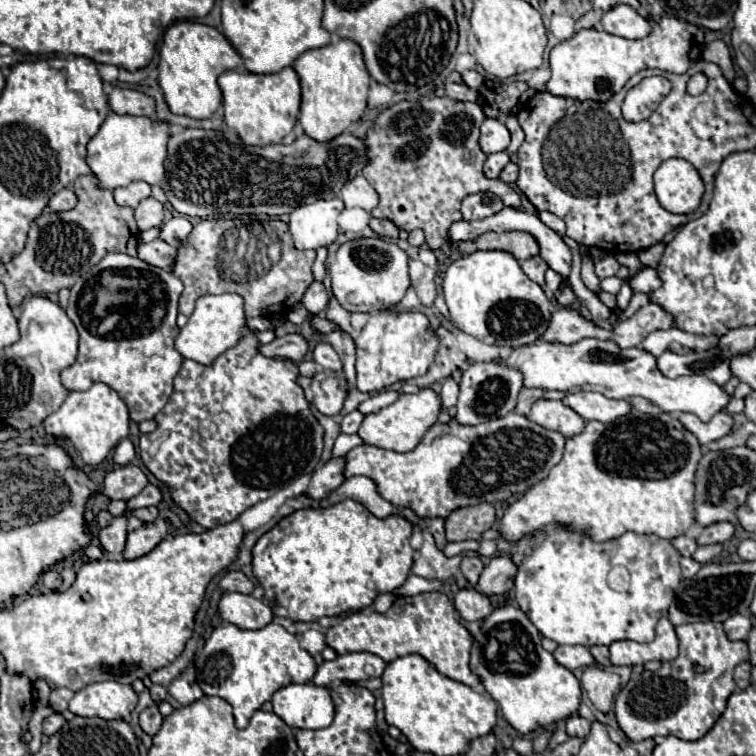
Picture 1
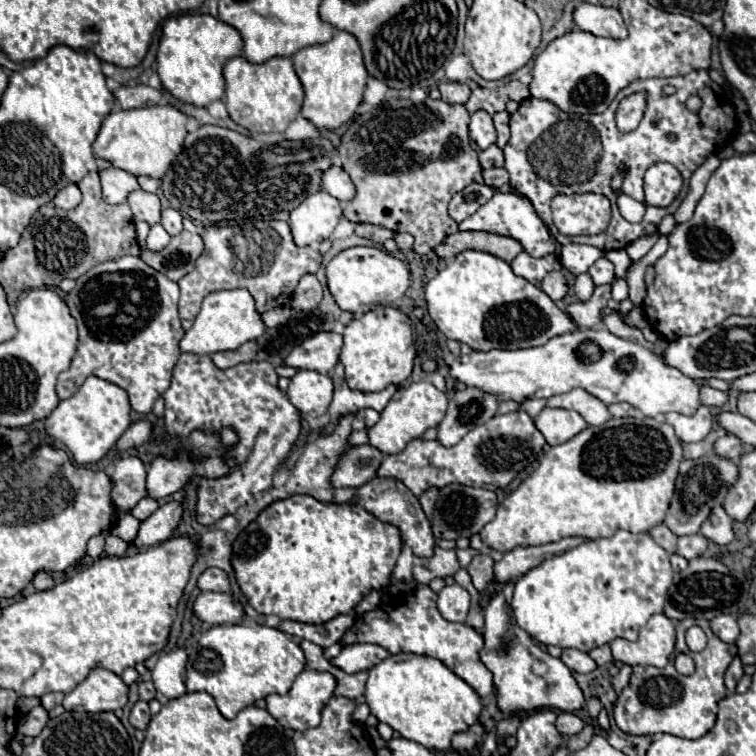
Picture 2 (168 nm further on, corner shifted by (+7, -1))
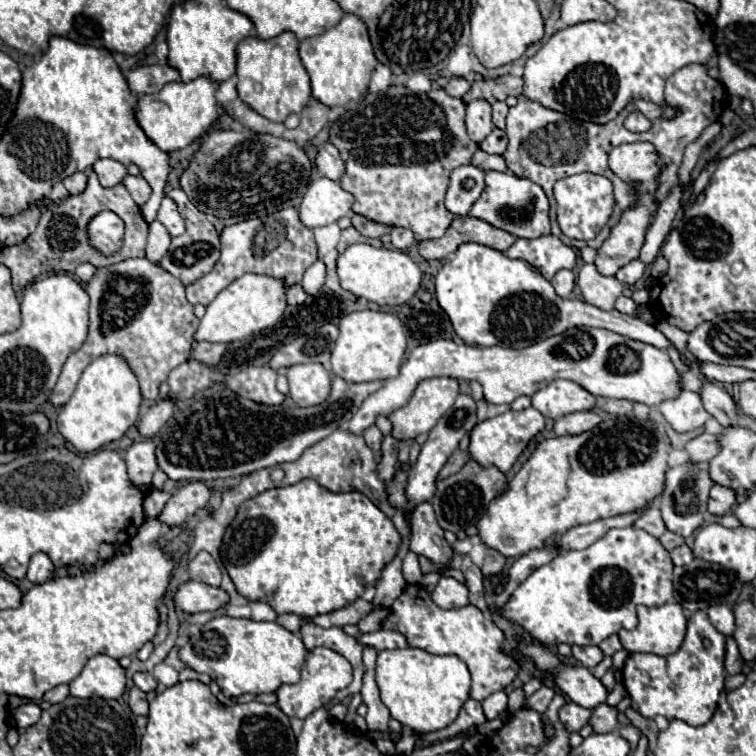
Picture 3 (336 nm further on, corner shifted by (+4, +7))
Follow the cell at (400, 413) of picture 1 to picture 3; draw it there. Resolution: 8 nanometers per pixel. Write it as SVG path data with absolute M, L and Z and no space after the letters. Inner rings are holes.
M454 378L422 380L408 404L388 416L392 422L392 436L400 442L406 442L422 432L430 432L438 418L454 404L458 392L458 382Z

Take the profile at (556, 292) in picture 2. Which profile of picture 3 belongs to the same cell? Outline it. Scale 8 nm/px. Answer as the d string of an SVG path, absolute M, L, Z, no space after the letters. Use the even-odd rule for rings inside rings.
M560 270L556 272L556 276L552 278L552 286L556 290L558 296L566 298L572 294L572 288L574 288L574 272L572 270Z

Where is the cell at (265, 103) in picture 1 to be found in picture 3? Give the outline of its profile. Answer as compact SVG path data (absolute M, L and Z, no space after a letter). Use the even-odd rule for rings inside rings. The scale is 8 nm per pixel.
M284 32L272 40L244 38L236 48L238 96L244 104L272 122L284 122L288 114L300 114L310 100L310 78L298 56L298 40Z

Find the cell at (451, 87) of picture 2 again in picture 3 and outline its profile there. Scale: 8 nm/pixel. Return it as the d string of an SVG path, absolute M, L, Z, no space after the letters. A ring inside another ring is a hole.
M440 76L440 78L438 78L438 84L440 84L440 88L442 88L446 94L456 96L456 98L462 98L462 96L470 90L470 82L466 82L464 78L456 78L456 76L450 76L450 78Z

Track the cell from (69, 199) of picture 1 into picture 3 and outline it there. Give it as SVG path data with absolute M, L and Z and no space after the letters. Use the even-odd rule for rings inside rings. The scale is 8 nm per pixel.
M76 172L72 176L68 176L64 180L64 186L70 194L80 194L84 188L86 188L86 174L84 172Z

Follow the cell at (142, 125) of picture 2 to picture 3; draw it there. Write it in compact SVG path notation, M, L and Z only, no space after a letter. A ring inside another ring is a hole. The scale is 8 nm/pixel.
M196 78L192 82L176 82L166 84L160 92L140 96L134 108L134 116L138 126L144 130L148 140L152 140L162 152L176 152L192 144L196 138L200 138L218 116L218 104L214 100L214 90L218 84L214 84L208 78Z

